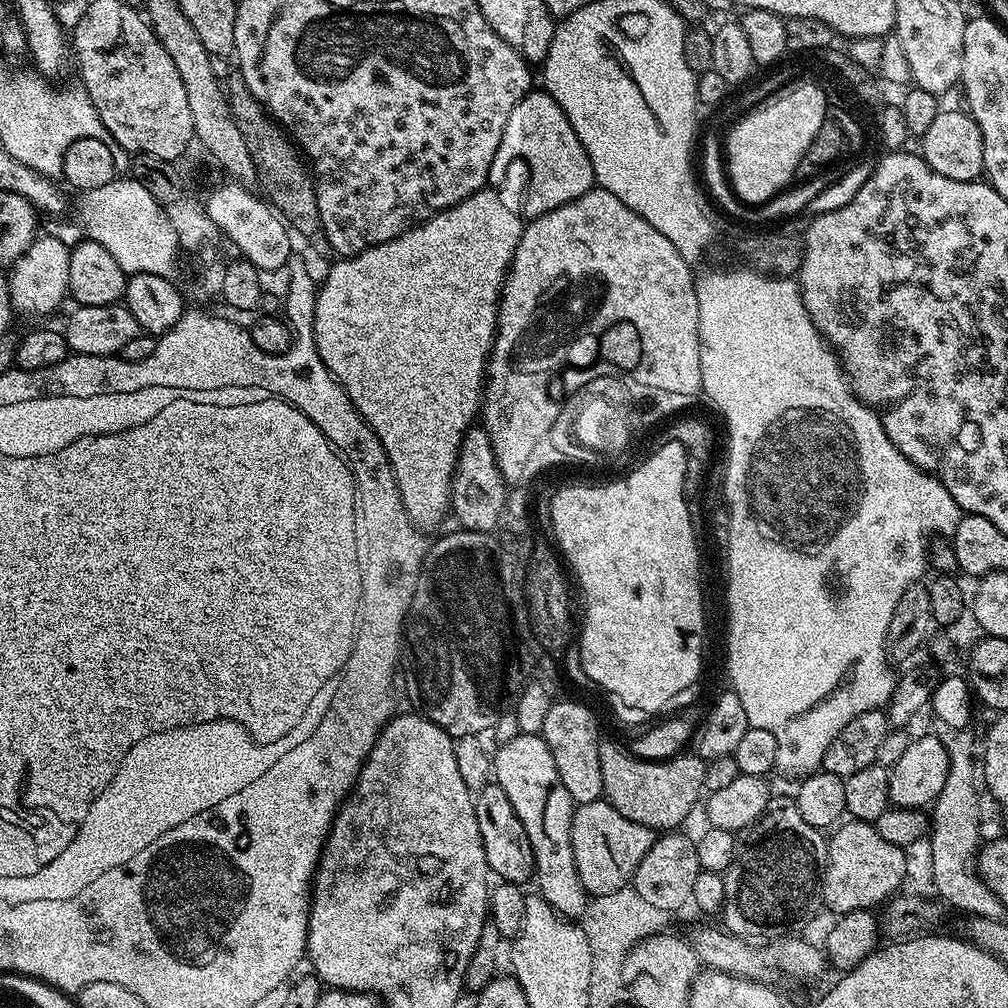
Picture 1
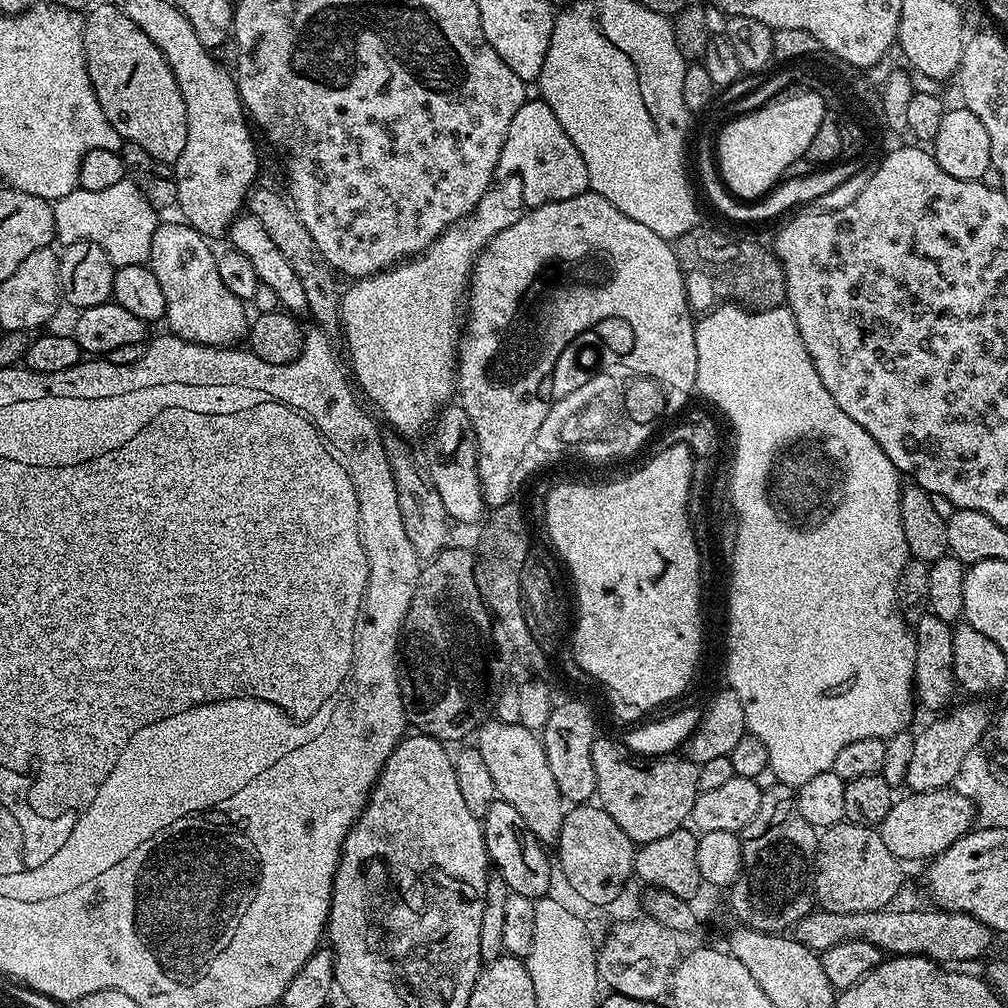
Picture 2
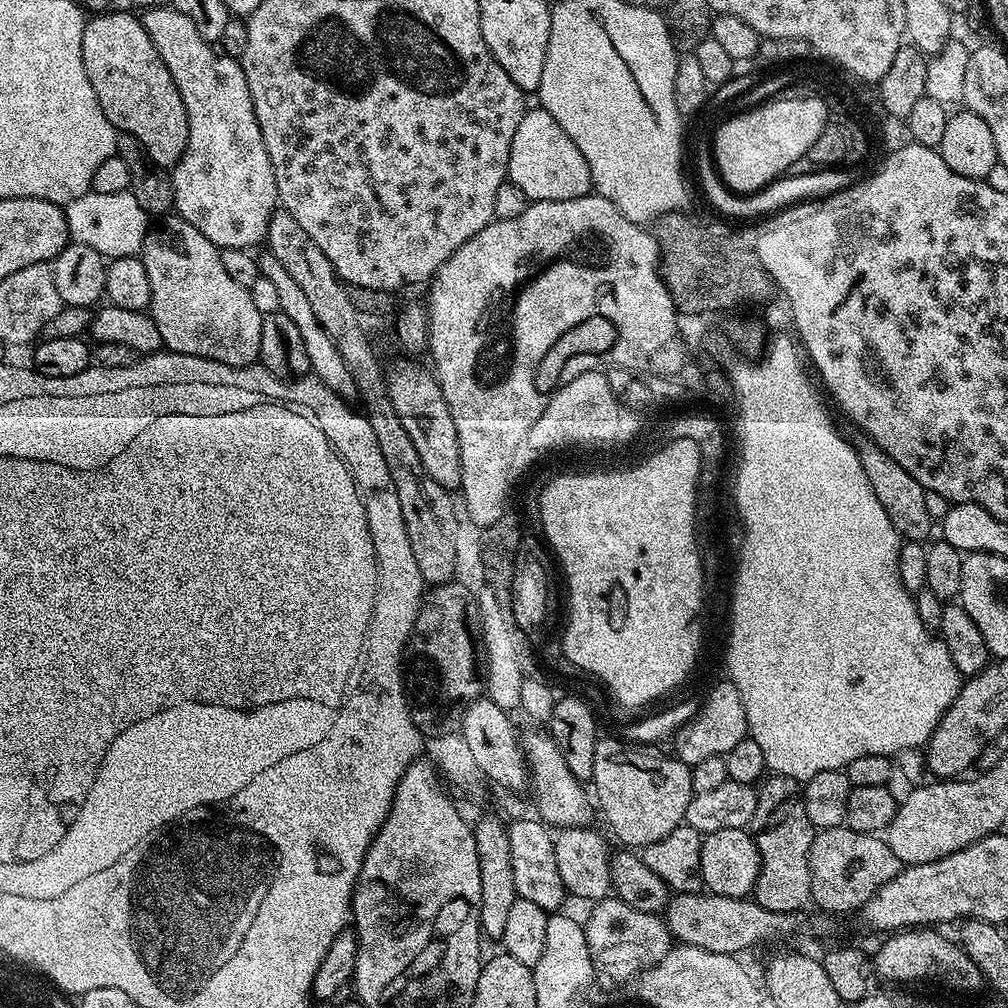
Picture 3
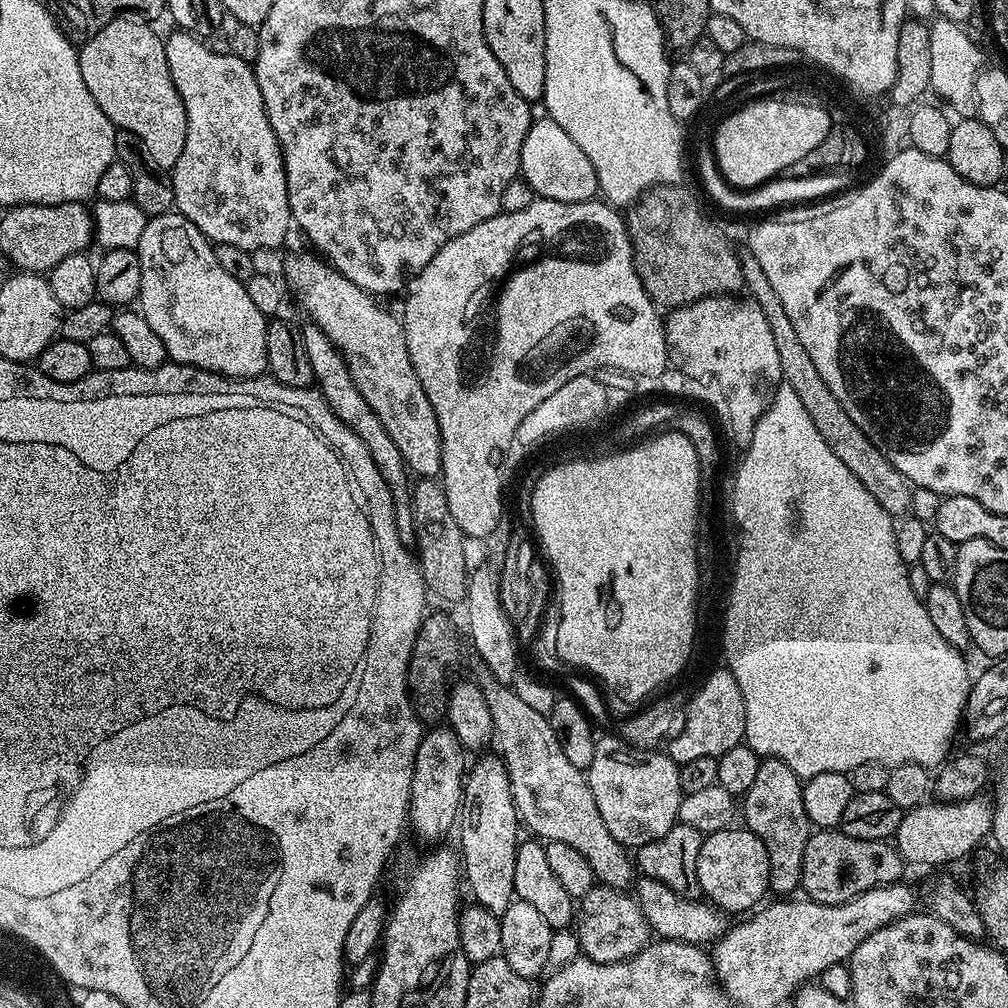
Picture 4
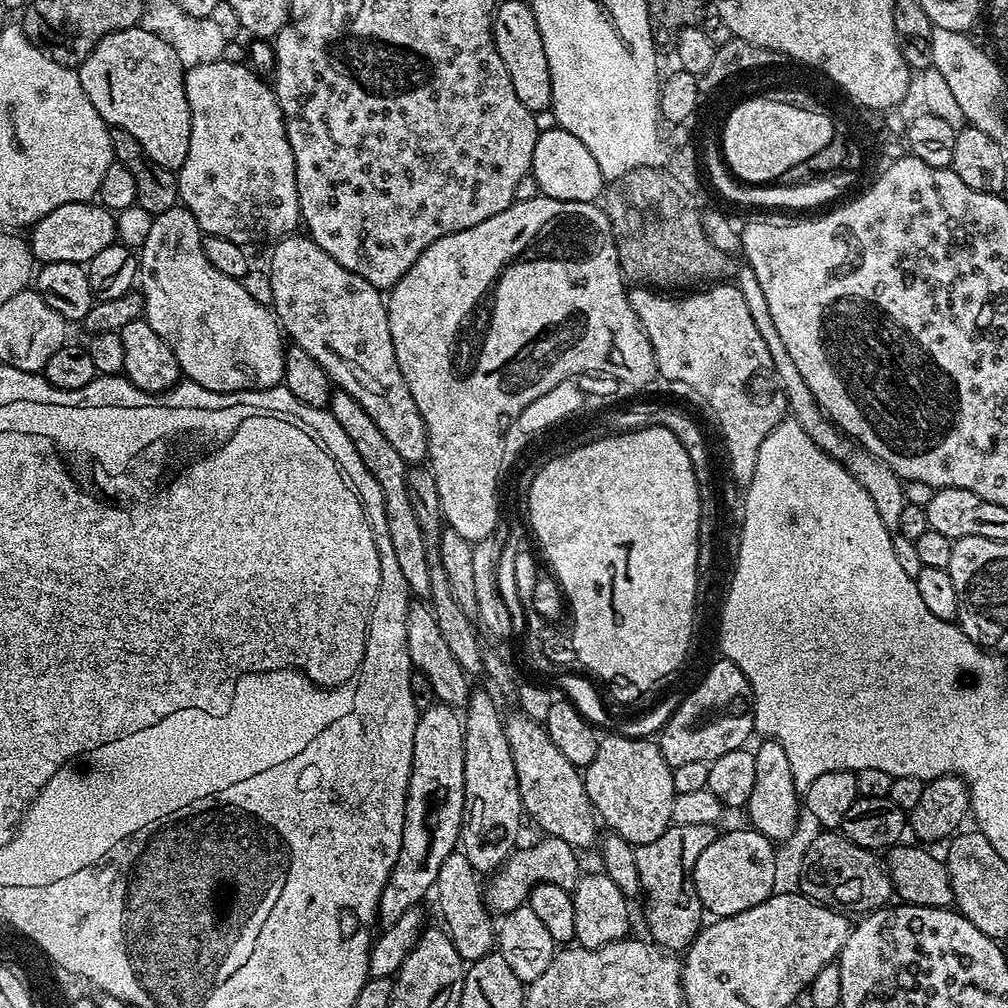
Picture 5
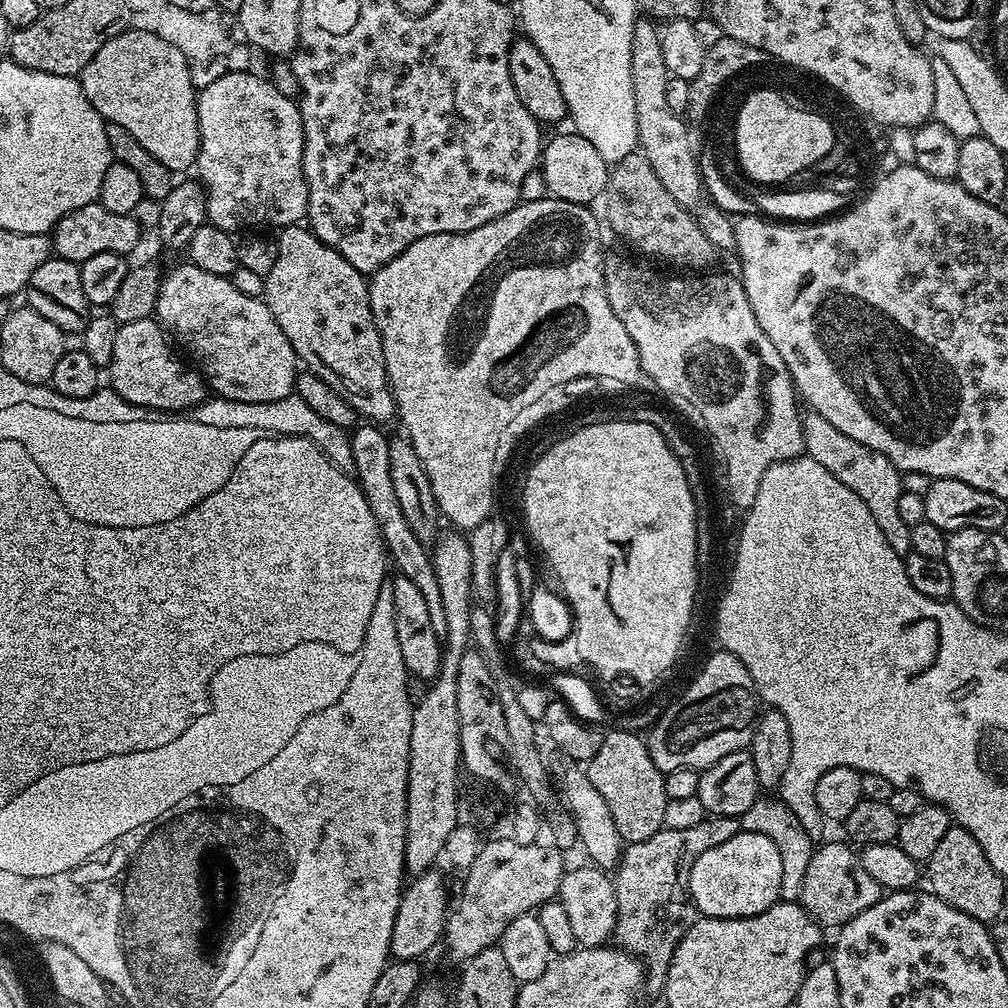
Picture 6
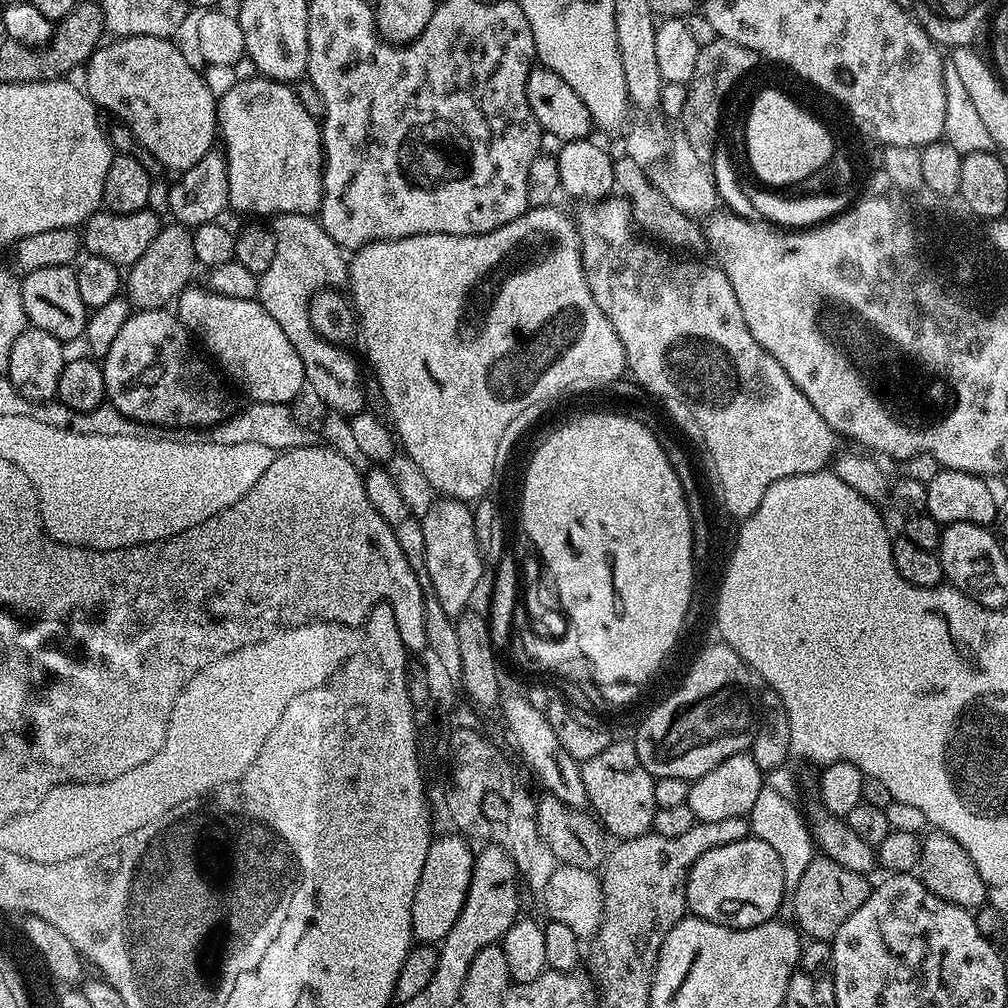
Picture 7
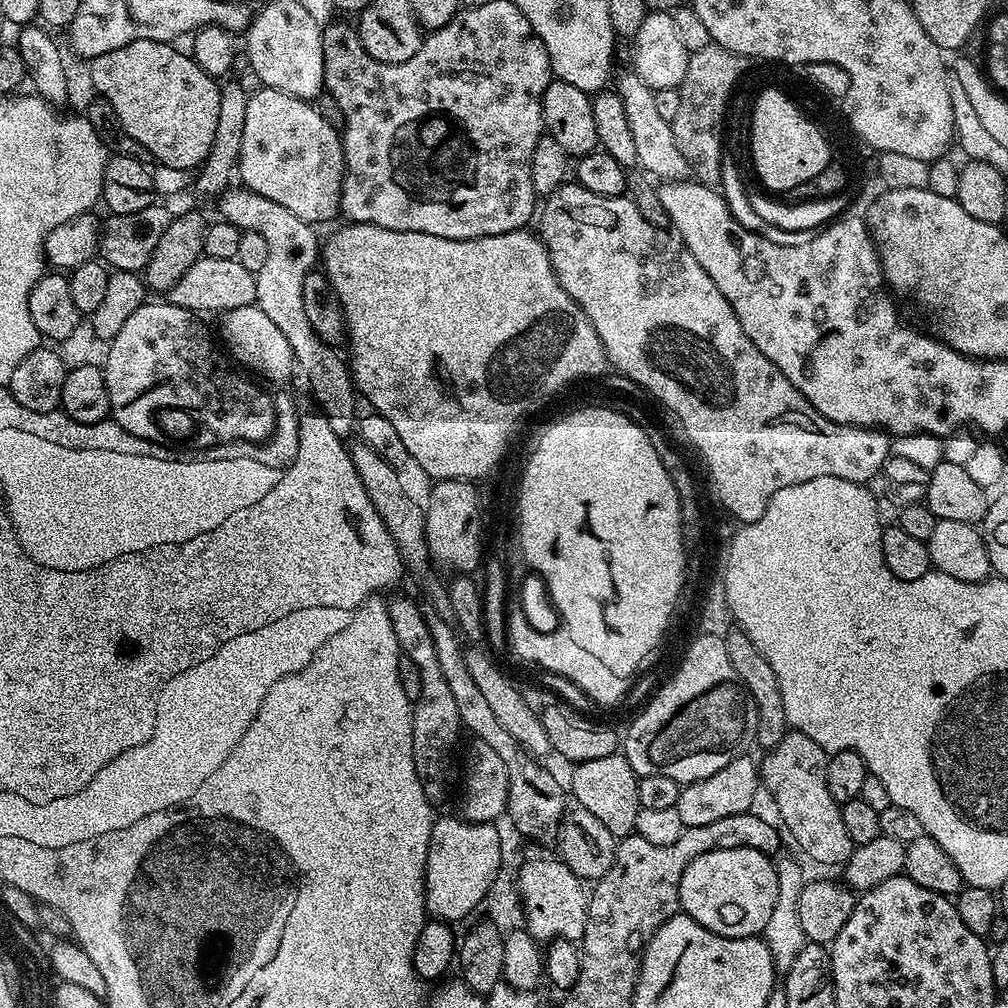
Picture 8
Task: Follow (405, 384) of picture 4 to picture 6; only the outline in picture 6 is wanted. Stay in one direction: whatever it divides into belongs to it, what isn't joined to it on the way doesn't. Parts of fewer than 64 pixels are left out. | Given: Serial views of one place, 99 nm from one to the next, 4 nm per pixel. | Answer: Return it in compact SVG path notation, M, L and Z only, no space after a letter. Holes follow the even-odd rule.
M289 226L279 233L276 268L264 277L262 299L270 314L274 314L274 322L282 326L282 334L286 334L299 363L322 378L326 386L342 394L361 417L381 422L396 416L396 399L392 397L392 390L388 386L384 347L374 322L368 286L365 273L354 270L354 266L350 266L342 254L326 246L307 227Z

